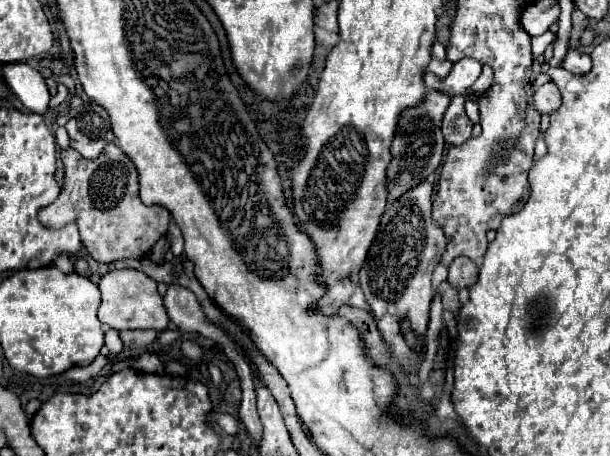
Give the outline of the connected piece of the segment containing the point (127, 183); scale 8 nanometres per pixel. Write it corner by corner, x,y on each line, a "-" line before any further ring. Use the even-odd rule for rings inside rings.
107,144
107,148
103,148
99,158
95,158
95,160
87,160
81,154
77,154
75,150
65,148
65,150
61,150
61,160
65,166
63,190
51,206
47,206
39,212
41,224
45,224
47,228
63,228
69,222
75,222
81,232
81,242
87,248
87,252
91,254
91,258
97,262
105,262
105,264
123,260
123,258
141,258
151,252
151,248
155,246
155,242
161,236
167,234
171,214
165,208
145,206
141,202
137,168
131,162
131,158
117,144

